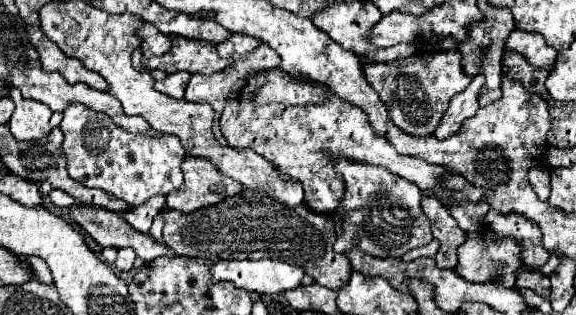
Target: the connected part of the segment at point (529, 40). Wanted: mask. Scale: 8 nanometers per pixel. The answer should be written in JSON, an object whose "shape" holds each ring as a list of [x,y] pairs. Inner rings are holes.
{"shape":[[[512,30],[506,40],[506,50],[522,54],[534,68],[552,68],[556,62],[556,50],[546,44],[542,34],[528,34],[524,30]]]}

